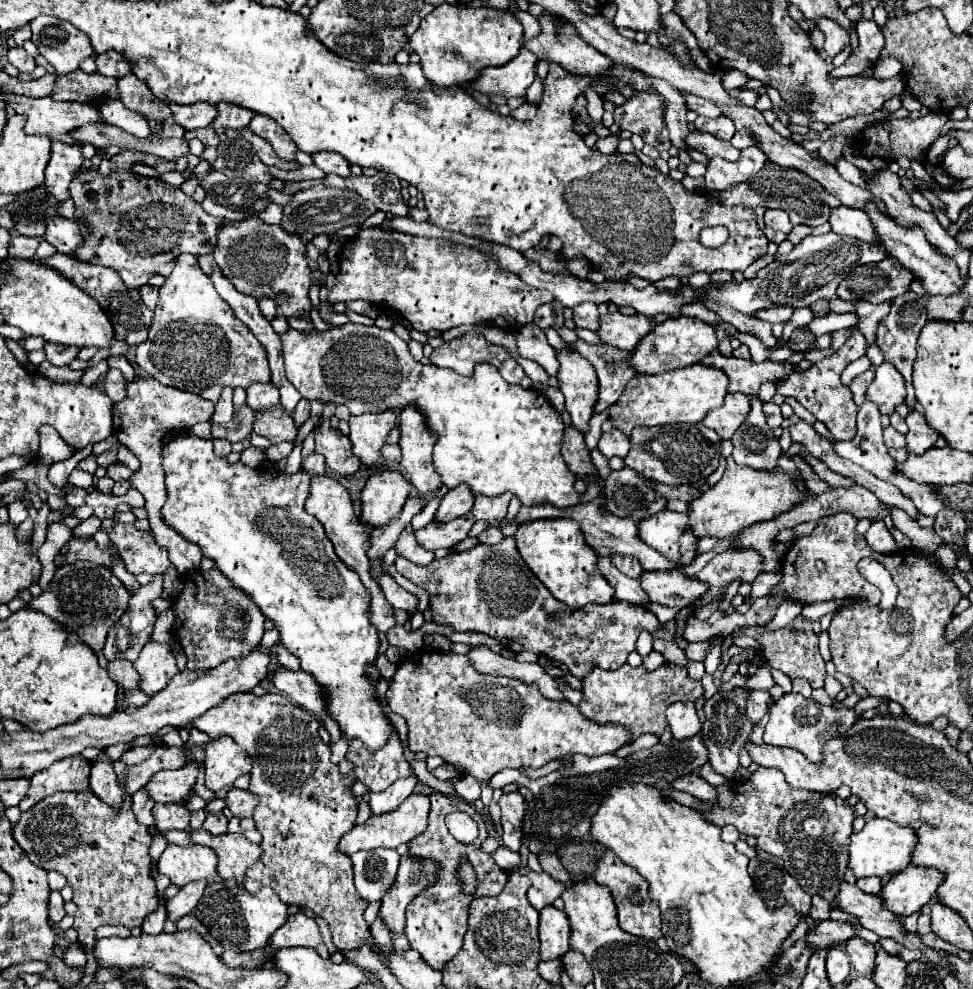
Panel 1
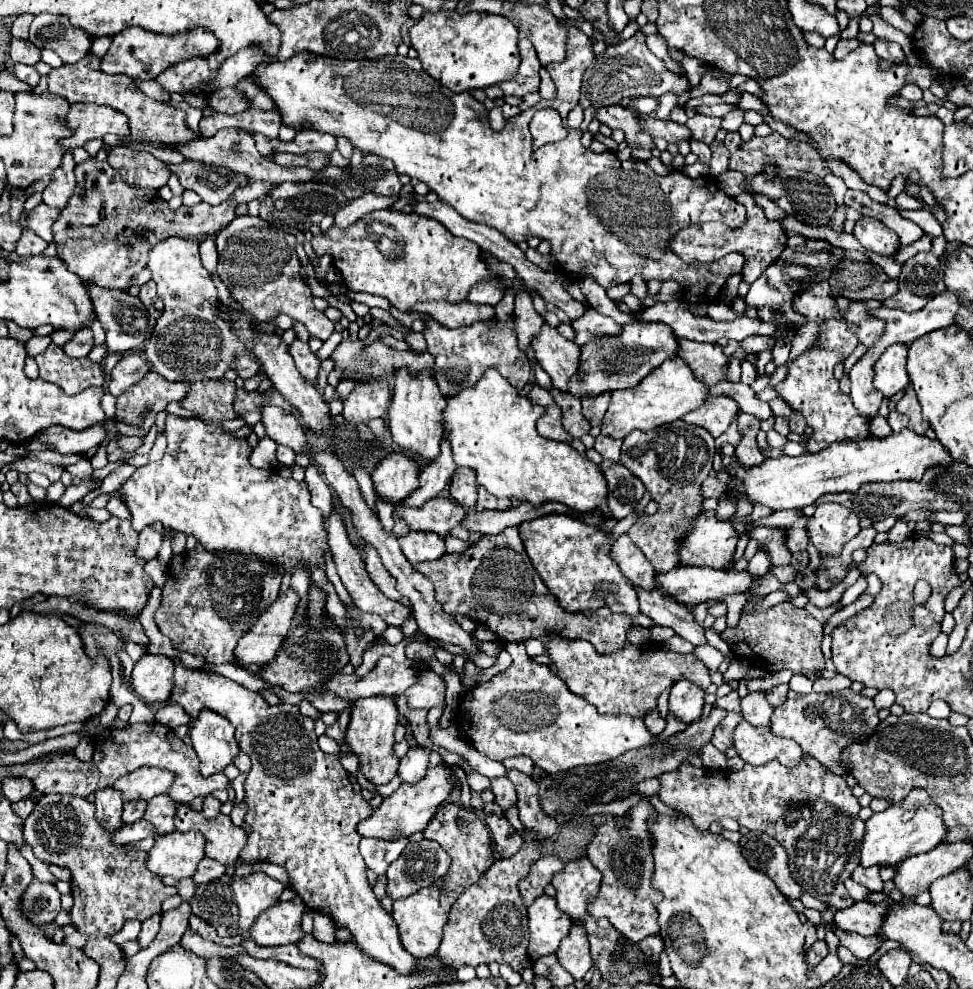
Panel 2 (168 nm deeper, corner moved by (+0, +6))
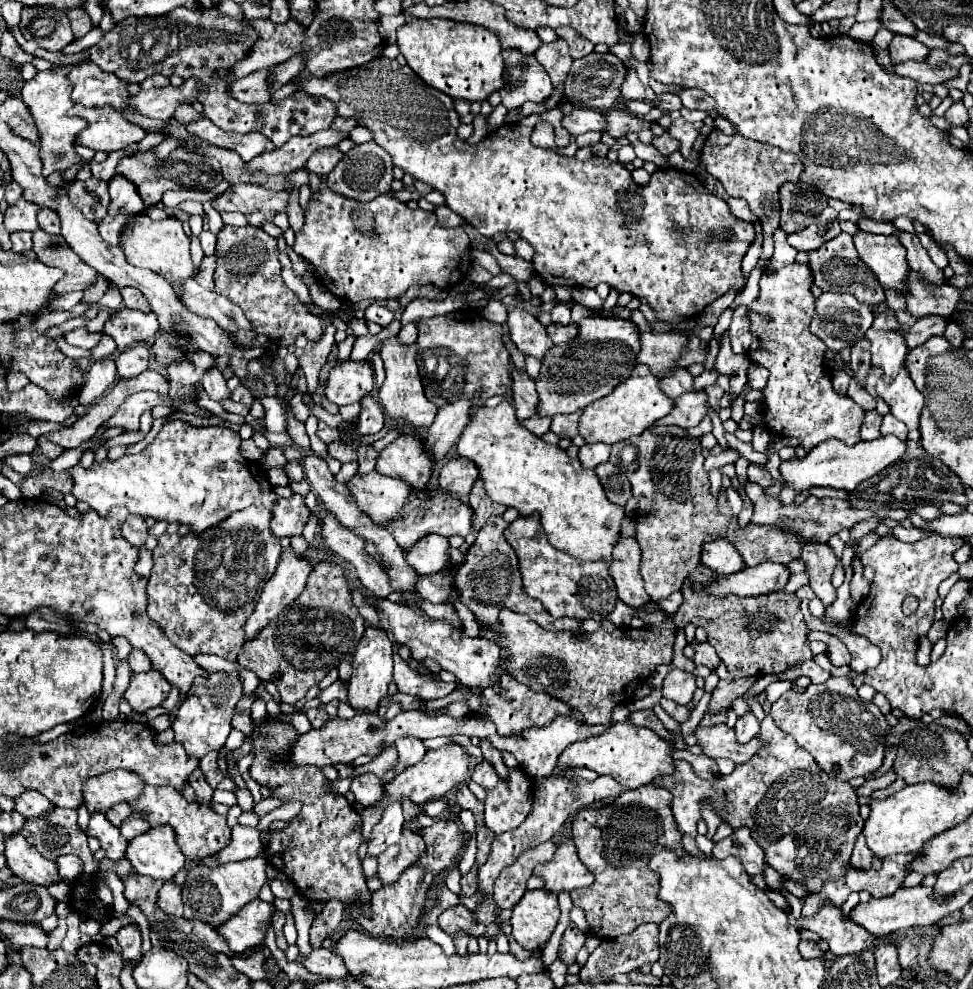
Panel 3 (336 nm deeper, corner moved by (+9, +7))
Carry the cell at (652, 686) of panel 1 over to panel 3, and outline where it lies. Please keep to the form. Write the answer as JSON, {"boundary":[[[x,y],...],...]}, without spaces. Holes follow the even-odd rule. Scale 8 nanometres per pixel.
{"boundary":[[[507,608],[499,610],[497,622],[497,628],[483,624],[481,630],[493,630],[497,634],[493,642],[501,650],[507,650],[505,672],[533,692],[549,694],[577,708],[587,724],[611,722],[611,710],[633,696],[641,676],[651,674],[659,664],[671,664],[677,634],[677,628],[669,618],[663,624],[630,628],[629,636],[595,630],[583,638],[577,638],[573,632],[545,632],[525,614]]]}

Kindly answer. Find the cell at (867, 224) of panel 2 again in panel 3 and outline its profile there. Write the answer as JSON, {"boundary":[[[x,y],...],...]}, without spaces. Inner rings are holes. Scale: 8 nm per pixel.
{"boundary":[[[857,230],[853,236],[859,258],[875,272],[883,290],[893,288],[899,294],[907,296],[909,288],[905,284],[909,274],[909,262],[905,258],[907,250],[897,236],[881,236]]]}

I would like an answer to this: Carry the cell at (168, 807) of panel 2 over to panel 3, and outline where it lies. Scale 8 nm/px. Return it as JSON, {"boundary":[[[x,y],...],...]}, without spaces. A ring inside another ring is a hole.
{"boundary":[[[131,814],[123,824],[121,824],[121,834],[127,838],[127,840],[133,840],[135,836],[143,834],[145,830],[149,830],[149,824],[139,816],[139,814]]]}

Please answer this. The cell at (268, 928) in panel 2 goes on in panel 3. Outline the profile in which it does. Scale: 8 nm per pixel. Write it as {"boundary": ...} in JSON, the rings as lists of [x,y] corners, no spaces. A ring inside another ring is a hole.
{"boundary":[[[255,898],[253,902],[245,904],[237,914],[233,914],[229,920],[225,920],[221,926],[217,926],[215,930],[227,942],[231,952],[241,954],[247,948],[263,944],[265,928],[273,912],[275,912],[273,904]]]}

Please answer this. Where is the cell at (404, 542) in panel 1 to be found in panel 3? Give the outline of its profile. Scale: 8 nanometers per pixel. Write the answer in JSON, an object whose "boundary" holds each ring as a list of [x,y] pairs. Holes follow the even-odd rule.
{"boundary":[[[431,534],[421,538],[409,554],[405,554],[409,566],[413,566],[419,574],[433,574],[443,570],[449,564],[449,540],[439,534]]]}

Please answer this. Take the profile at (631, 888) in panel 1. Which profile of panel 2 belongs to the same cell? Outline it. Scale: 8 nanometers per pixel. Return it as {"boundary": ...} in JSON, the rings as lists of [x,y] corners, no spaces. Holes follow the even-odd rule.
{"boundary":[[[640,801],[628,813],[632,817],[628,831],[618,831],[616,821],[602,823],[588,845],[588,859],[604,875],[598,899],[590,903],[590,915],[596,919],[606,917],[626,939],[642,941],[650,935],[658,935],[660,931],[656,901],[662,897],[658,897],[658,891],[652,887],[654,863],[650,855],[650,837],[646,835],[646,819],[656,815],[656,811],[648,801]]]}

